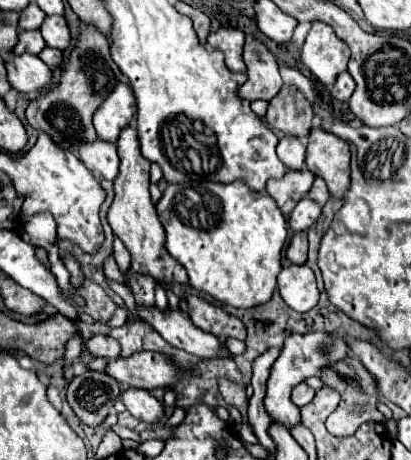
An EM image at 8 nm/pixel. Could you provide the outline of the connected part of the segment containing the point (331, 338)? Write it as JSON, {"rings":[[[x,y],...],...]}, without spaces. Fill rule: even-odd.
{"rings":[[[326,331],[304,333],[304,335],[298,335],[298,333],[288,335],[286,341],[284,341],[280,357],[272,365],[272,373],[270,373],[270,379],[268,379],[268,393],[266,393],[266,399],[264,399],[268,415],[272,419],[280,421],[284,427],[294,427],[300,421],[300,409],[290,399],[292,389],[296,385],[300,385],[302,381],[306,381],[308,377],[314,377],[314,375],[320,377],[320,373],[322,373],[322,369],[326,369],[326,365],[334,365],[334,363],[338,363],[346,357],[350,357],[350,347],[344,341],[344,337],[340,337],[340,335],[330,335]]]}

